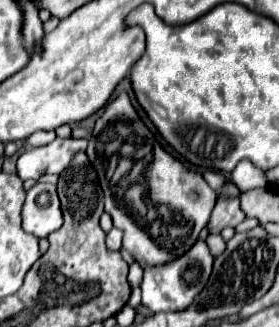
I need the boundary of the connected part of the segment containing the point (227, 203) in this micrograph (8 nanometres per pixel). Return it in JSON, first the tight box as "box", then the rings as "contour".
{"box":[209,196,245,234],"contour":[[[219,196],[217,198],[217,206],[211,214],[211,220],[209,220],[209,234],[221,234],[223,228],[227,226],[237,226],[245,220],[245,212],[241,210],[241,204],[239,204],[239,196],[233,196],[233,198],[227,198],[227,196]]]}

